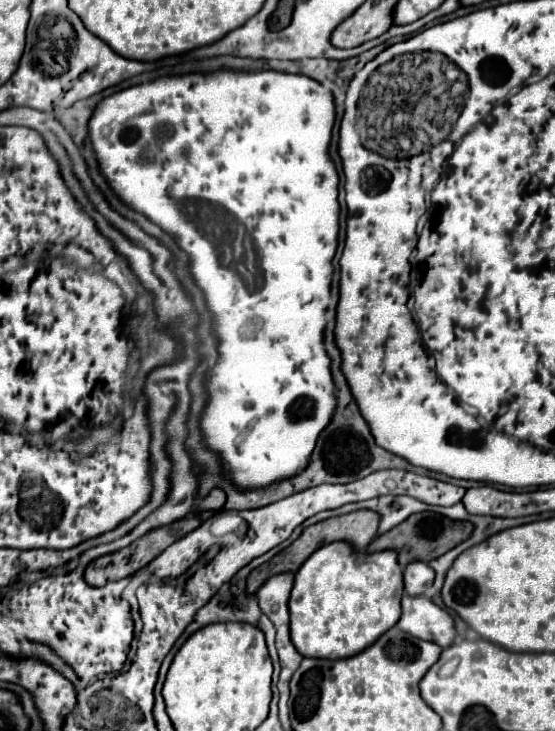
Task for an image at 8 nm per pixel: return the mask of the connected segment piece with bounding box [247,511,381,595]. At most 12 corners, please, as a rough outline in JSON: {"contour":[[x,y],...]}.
{"contour":[[353,511],[307,527],[253,569],[247,593],[271,575],[295,573],[315,549],[345,539],[357,551],[375,539],[375,511]]}

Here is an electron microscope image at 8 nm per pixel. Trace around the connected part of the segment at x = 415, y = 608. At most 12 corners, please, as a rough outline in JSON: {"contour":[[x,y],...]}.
{"contour":[[429,597],[401,599],[397,627],[449,647],[453,617]]}

